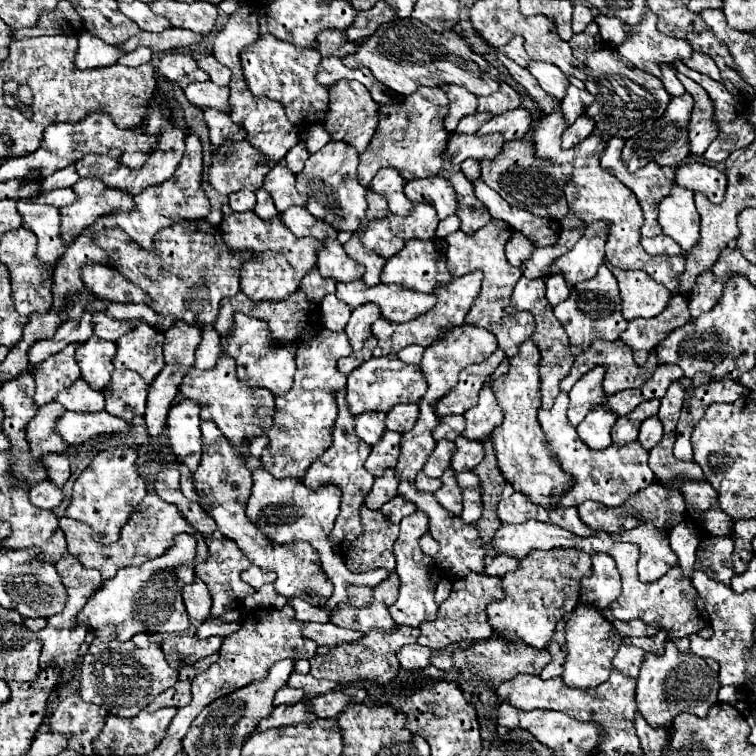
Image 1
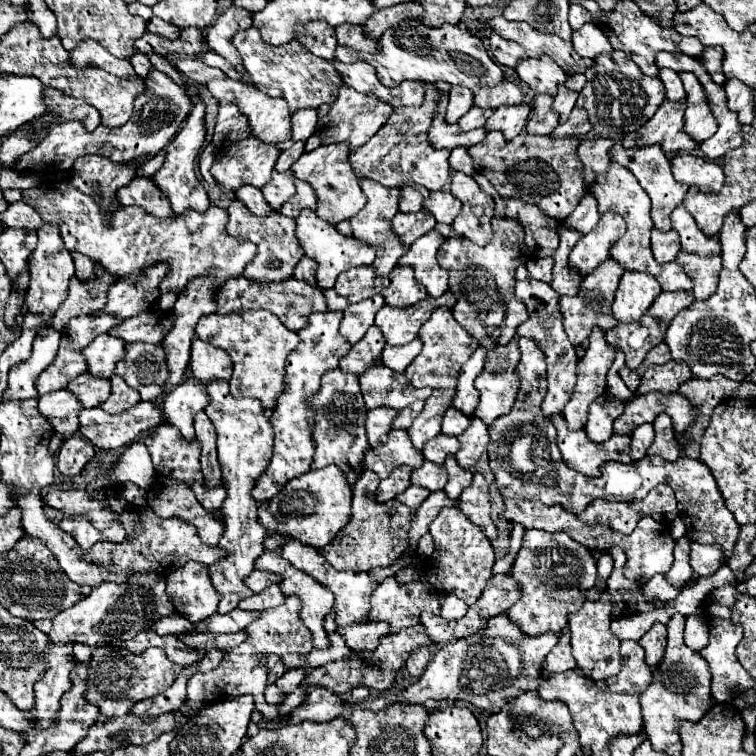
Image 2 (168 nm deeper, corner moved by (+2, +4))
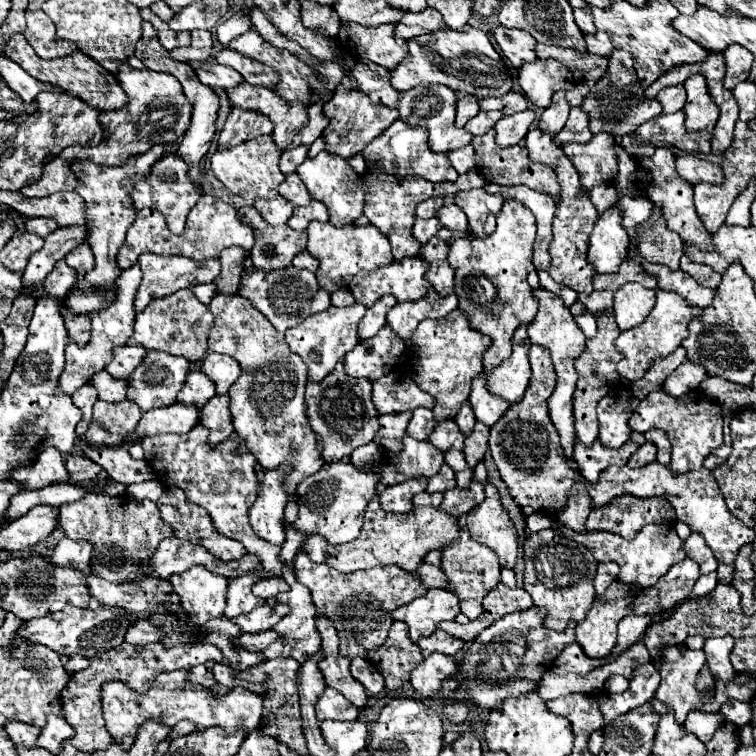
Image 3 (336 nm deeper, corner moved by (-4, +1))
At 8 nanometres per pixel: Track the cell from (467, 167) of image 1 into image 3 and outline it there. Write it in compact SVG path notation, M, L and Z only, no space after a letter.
M464 145L460 149L450 151L448 159L458 173L468 173L474 167L474 149L472 149L472 145Z

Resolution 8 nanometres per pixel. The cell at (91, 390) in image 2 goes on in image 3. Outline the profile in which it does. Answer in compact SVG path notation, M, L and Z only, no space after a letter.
M100 371L96 373L96 377L90 379L90 383L96 387L100 401L120 403L126 399L126 387L128 387L126 379L114 379L110 373Z

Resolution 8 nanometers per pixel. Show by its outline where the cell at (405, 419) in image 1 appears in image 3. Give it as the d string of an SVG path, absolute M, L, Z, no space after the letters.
M416 409L412 415L412 421L408 425L408 435L414 439L428 439L430 433L434 431L436 423L434 423L434 415L430 409Z

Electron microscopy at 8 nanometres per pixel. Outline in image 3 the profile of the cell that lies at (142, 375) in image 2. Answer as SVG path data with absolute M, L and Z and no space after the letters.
M152 353L142 361L140 369L130 375L128 399L136 401L142 413L176 403L176 395L190 371L190 361L166 353Z

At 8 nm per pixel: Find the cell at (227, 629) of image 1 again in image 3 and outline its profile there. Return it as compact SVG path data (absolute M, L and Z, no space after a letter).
M268 601L262 607L256 607L254 611L236 617L234 621L240 625L244 633L262 633L262 631L272 629L288 613L290 613L290 607L286 609L278 601Z

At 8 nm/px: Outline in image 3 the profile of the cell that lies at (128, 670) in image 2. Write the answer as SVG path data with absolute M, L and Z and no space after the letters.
M172 671L172 673L160 673L156 681L152 683L152 689L140 697L132 693L126 685L120 683L104 683L102 685L102 709L104 709L104 719L106 719L106 729L110 731L112 739L128 751L132 743L136 741L140 725L144 725L148 719L160 719L162 725L174 727L182 719L190 719L196 723L200 729L208 729L212 725L218 725L224 729L226 735L232 735L240 729L244 729L244 735L254 731L260 725L262 717L262 697L244 689L244 687L234 687L228 695L218 695L216 703L212 703L212 695L200 687L194 685L186 679L188 671Z

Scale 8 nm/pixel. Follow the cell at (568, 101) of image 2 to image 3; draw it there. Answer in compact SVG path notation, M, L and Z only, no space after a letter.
M562 91L554 93L552 105L542 111L542 117L538 121L538 129L544 133L556 135L564 127L564 121L568 119L568 111L570 111L570 105L568 105L564 93Z

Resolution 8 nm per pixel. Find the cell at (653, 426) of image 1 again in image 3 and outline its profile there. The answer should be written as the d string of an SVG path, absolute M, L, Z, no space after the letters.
M644 443L644 445L630 457L628 465L632 465L632 467L644 467L644 465L648 465L648 463L652 463L652 461L656 461L656 447L654 447L652 443Z

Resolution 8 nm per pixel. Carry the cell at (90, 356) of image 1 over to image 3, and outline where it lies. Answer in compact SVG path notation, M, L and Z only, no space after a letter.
M130 345L114 349L114 357L106 365L106 371L112 377L130 377L134 373L134 369L142 363L142 359L146 357L146 353L148 353L146 349L130 347Z

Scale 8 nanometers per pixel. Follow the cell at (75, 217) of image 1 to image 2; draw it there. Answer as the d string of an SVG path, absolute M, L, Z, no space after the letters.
M134 178L128 186L118 188L116 198L122 206L142 206L148 214L158 218L174 218L170 214L170 204L158 190L154 190L154 182L148 178Z

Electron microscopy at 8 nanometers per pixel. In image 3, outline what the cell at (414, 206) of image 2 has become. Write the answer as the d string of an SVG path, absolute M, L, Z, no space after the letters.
M428 199L416 207L416 217L418 219L430 219L436 215L436 211L442 207L442 199Z

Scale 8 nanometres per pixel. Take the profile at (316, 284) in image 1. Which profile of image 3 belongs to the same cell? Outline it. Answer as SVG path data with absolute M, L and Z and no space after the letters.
M308 251L298 253L298 255L294 257L292 265L294 265L296 269L308 269L308 271L316 271L316 269L318 269L318 261L316 261L316 257L312 257Z

